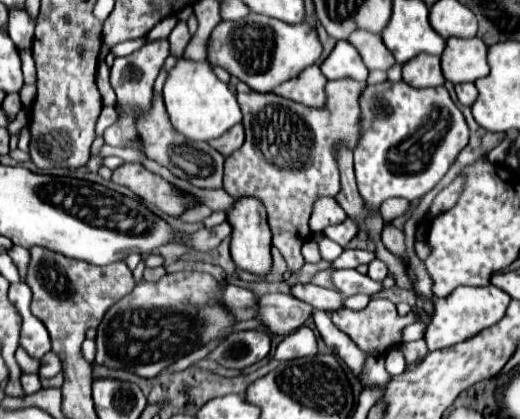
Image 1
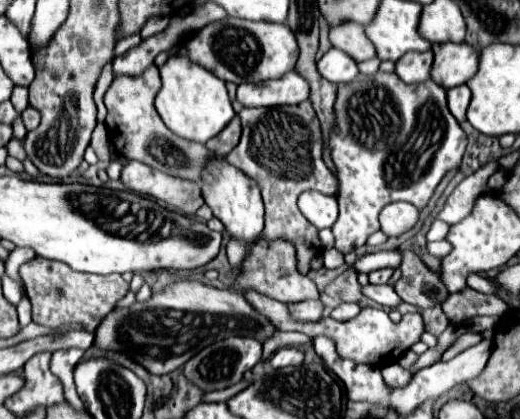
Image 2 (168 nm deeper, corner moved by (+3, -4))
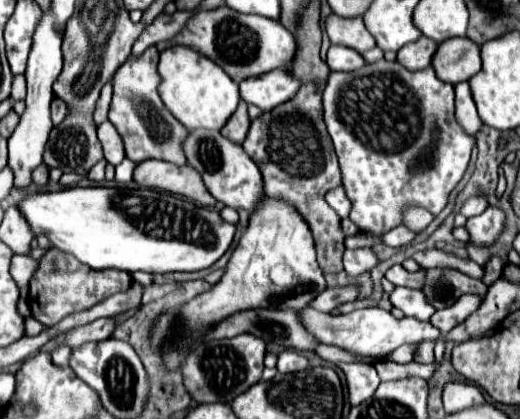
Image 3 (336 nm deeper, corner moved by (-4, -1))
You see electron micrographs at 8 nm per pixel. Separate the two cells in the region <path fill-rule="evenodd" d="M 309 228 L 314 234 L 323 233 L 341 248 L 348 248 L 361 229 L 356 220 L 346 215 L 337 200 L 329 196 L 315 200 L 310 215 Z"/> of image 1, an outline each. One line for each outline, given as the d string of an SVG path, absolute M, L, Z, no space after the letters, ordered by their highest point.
M321 197L315 200L309 220L309 228L314 234L323 233L326 227L343 223L347 218L344 209L334 197Z
M347 216L343 223L326 227L323 235L331 241L335 241L341 248L348 248L360 229L360 224L352 217Z

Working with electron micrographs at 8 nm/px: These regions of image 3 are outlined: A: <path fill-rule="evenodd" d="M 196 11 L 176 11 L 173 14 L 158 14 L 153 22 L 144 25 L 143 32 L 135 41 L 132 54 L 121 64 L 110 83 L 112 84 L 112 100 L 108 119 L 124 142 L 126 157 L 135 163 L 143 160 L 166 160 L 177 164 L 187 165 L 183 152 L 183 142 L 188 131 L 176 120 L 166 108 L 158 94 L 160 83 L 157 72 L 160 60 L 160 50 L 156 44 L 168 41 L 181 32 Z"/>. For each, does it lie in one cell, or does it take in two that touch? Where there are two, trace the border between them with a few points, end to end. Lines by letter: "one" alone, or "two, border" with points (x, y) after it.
A: two, border (155, 45), (148, 46), (140, 54), (132, 54)

